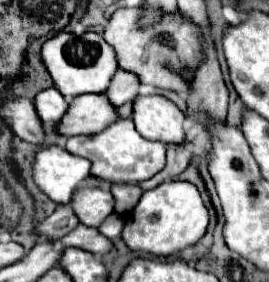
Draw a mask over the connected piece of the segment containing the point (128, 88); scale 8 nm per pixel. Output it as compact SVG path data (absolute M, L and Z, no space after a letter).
M117 71L111 79L107 97L115 107L121 107L125 103L131 103L139 95L139 89L141 83L137 83L137 75L133 75L131 71Z

